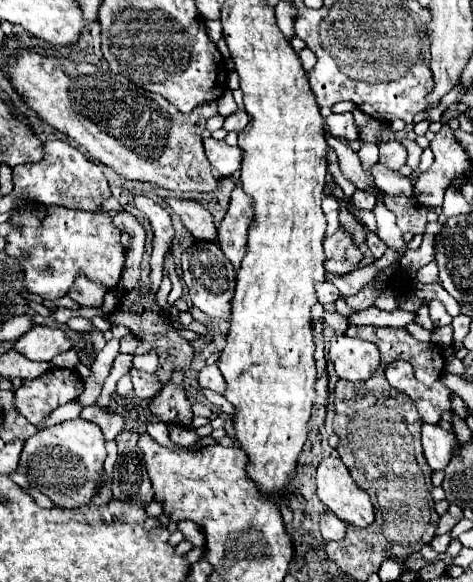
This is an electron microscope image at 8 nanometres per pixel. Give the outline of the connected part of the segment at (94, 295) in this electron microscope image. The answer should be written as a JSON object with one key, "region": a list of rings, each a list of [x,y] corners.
{"region":[[[77,276],[73,288],[69,290],[69,298],[79,302],[79,306],[101,306],[105,290],[107,288],[103,284],[97,284],[87,276]]]}

